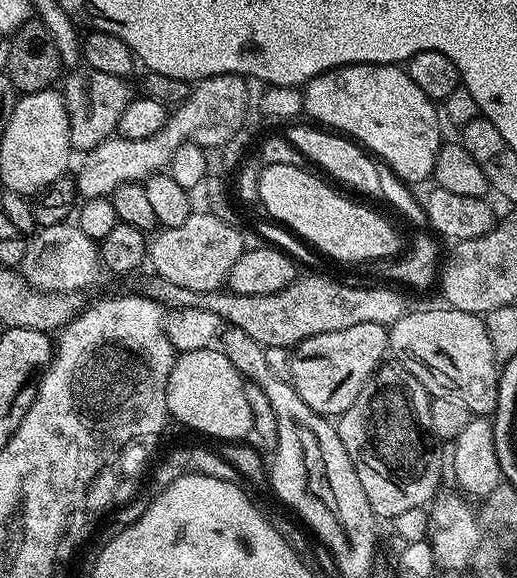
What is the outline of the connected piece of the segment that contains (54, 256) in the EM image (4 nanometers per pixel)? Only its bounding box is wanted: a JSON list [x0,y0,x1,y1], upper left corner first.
[19,222,102,293]

